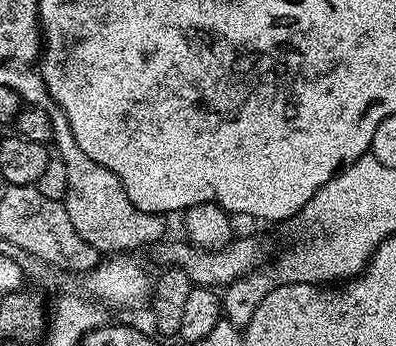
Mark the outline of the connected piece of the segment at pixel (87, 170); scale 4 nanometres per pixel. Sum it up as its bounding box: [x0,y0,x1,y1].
[52,123,167,254]

